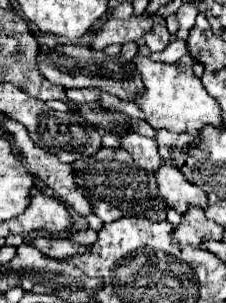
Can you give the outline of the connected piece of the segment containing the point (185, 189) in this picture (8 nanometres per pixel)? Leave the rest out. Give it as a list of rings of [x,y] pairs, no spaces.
[[[167,164],[167,168],[163,168],[163,172],[157,172],[155,176],[159,184],[159,196],[163,196],[167,200],[167,206],[175,208],[177,212],[187,212],[191,204],[201,208],[207,206],[207,194],[195,184],[189,184],[179,168]]]

